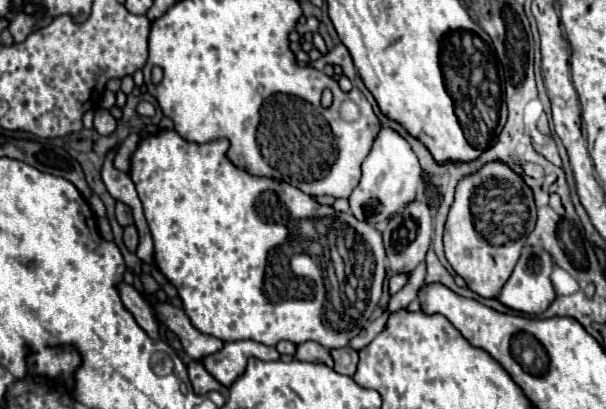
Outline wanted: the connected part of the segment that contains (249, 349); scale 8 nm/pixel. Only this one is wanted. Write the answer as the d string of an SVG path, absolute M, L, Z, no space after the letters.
M244 339L244 341L228 341L224 347L212 355L202 357L202 365L210 375L214 375L222 385L230 387L230 383L244 371L246 359L256 357L262 361L278 359L276 347L266 347L264 343Z

